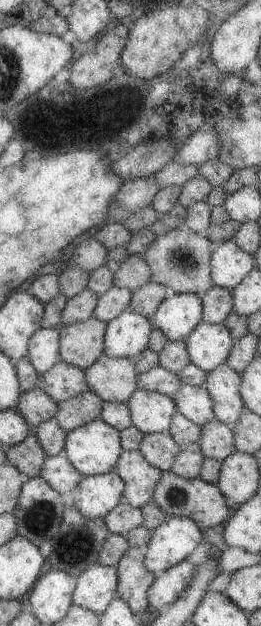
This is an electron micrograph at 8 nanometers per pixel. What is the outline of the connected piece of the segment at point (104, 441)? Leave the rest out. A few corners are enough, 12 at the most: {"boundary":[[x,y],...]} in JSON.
{"boundary":[[99,418],[66,432],[84,476],[113,471],[119,432]]}

